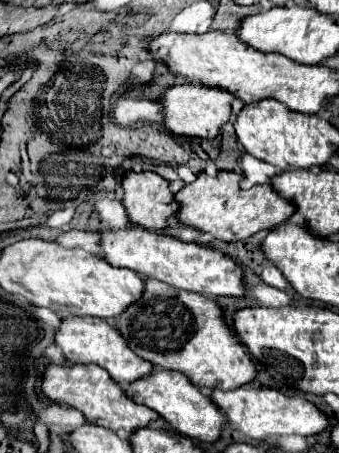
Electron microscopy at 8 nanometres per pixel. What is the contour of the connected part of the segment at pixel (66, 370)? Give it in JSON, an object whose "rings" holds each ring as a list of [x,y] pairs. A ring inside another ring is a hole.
{"rings":[[[49,363],[49,365],[45,365],[45,371],[43,371],[41,391],[47,399],[59,401],[61,405],[75,407],[77,411],[81,411],[85,415],[87,423],[95,423],[95,425],[101,425],[111,431],[133,433],[135,429],[145,427],[149,423],[149,419],[159,417],[149,407],[137,405],[131,399],[127,399],[123,389],[99,365],[71,365],[71,363],[55,365],[55,363]]]}

